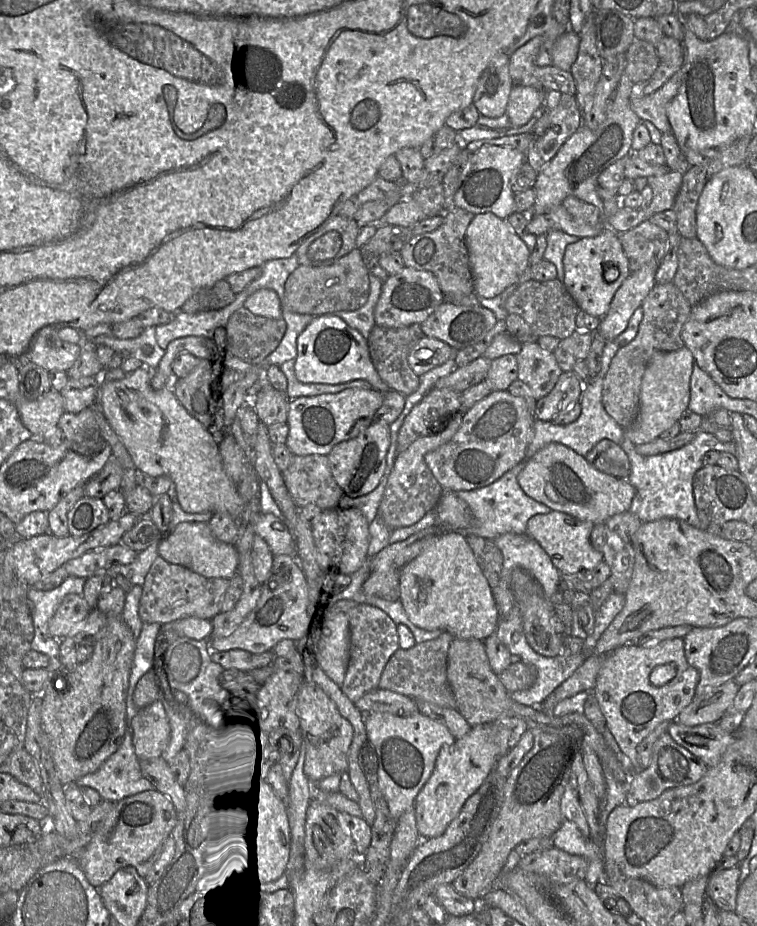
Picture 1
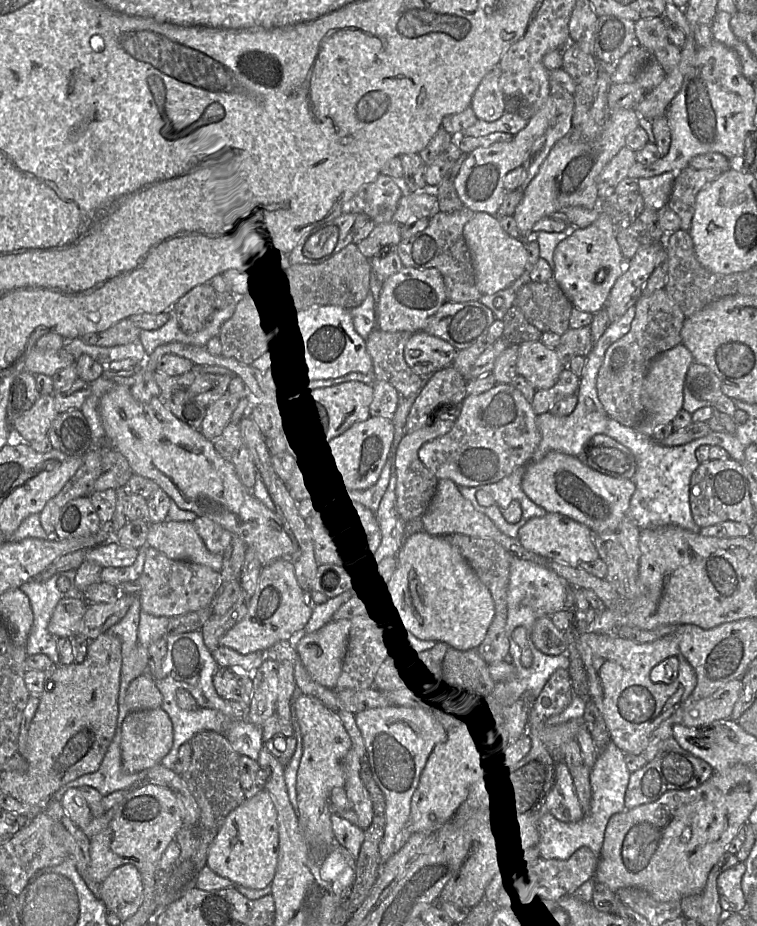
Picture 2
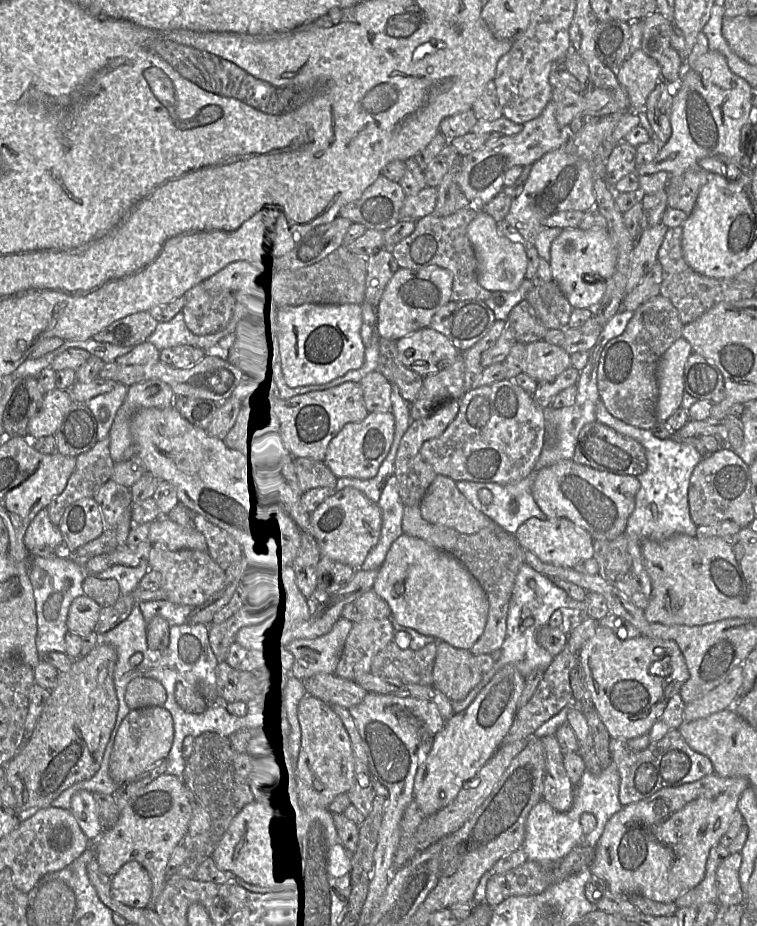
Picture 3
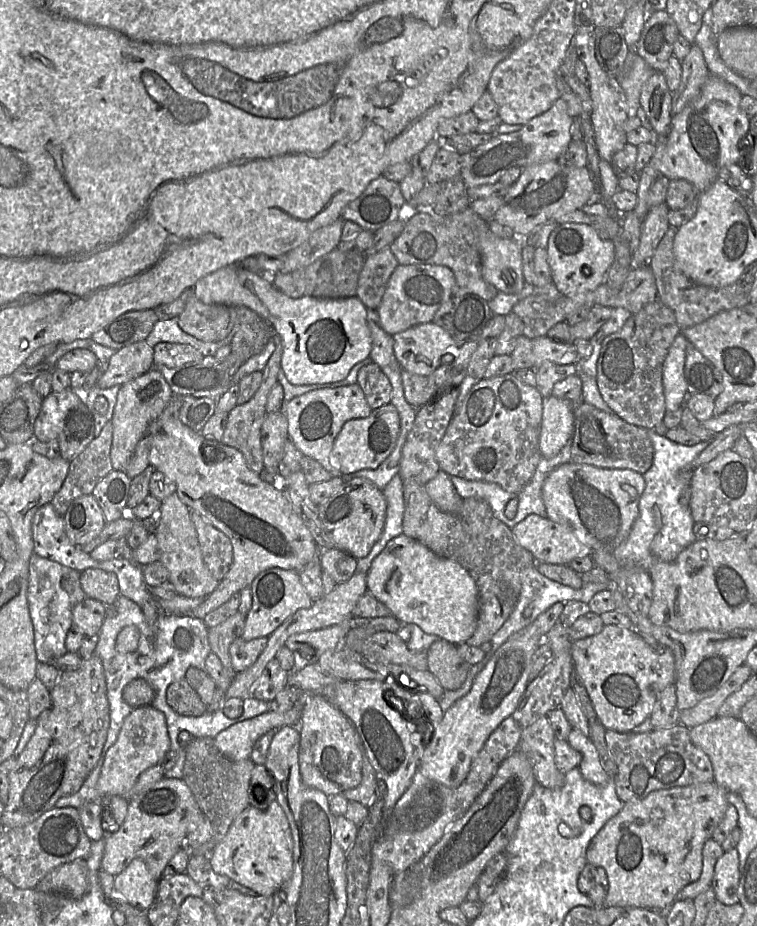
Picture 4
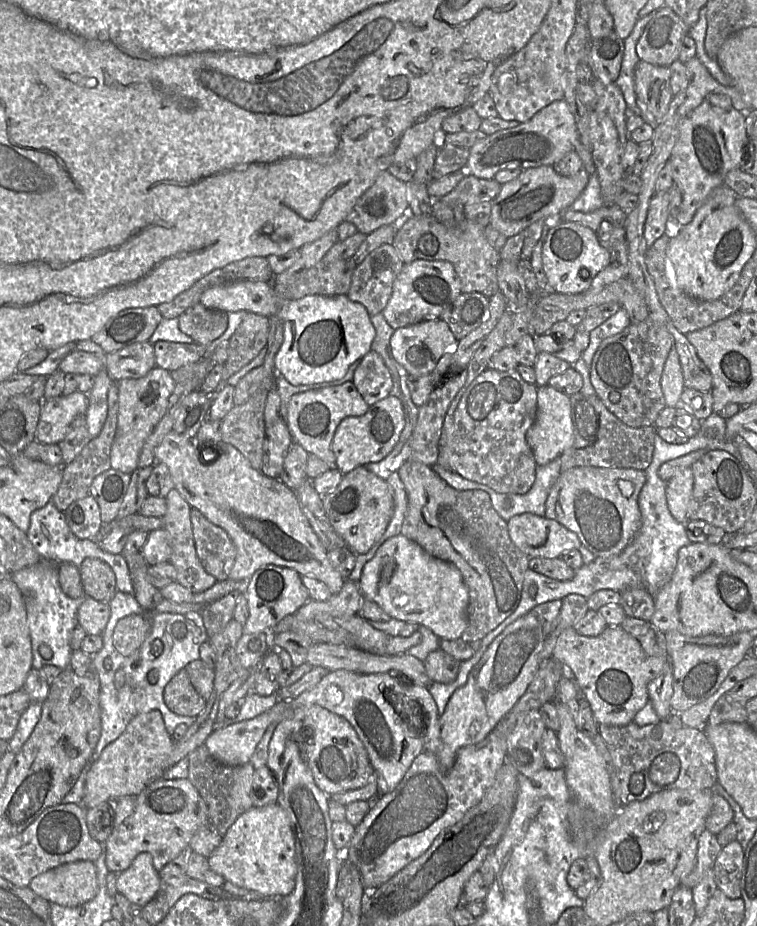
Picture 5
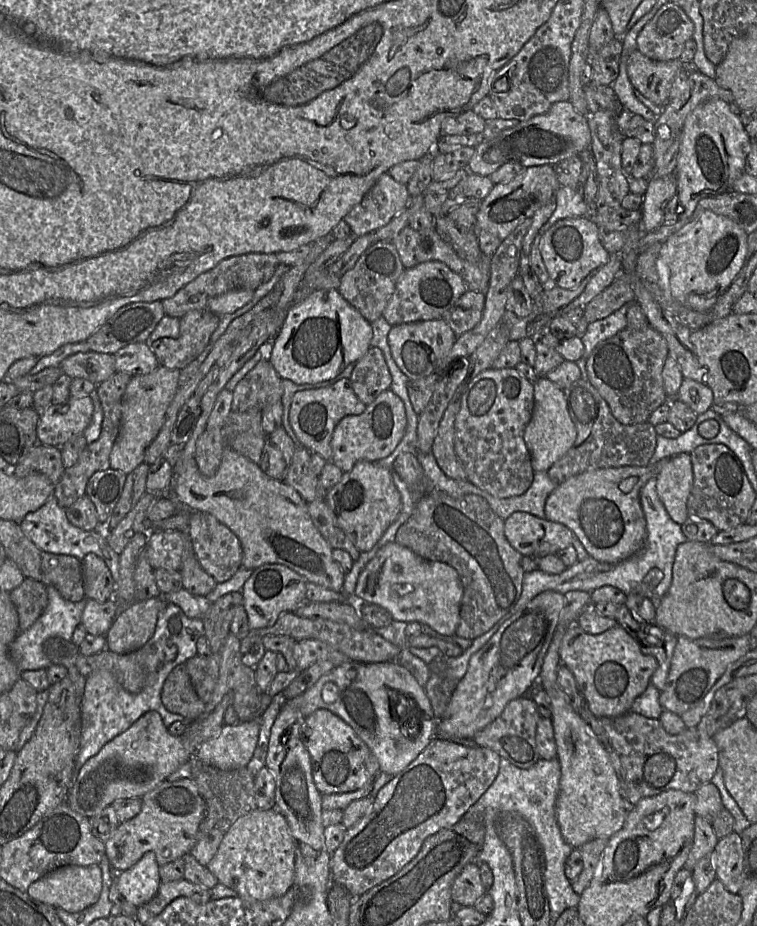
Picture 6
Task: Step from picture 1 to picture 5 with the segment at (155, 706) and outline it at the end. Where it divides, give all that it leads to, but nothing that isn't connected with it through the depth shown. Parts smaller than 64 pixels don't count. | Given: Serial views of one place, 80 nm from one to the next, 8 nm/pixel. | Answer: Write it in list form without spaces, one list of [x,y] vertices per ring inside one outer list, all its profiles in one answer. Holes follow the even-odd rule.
[[[152,710],[136,715],[125,731],[105,747],[88,771],[81,805],[90,809],[116,797],[135,798],[152,781],[162,778],[168,769],[174,746],[175,742],[166,730],[160,711]]]

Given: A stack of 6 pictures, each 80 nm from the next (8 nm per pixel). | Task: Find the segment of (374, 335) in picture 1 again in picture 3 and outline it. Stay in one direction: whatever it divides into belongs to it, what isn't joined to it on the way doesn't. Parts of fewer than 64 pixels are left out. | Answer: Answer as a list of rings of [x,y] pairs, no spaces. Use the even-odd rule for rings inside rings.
[[[379,338],[377,371],[399,388],[406,402],[411,404],[416,400],[424,377],[404,366],[398,355],[396,340]]]

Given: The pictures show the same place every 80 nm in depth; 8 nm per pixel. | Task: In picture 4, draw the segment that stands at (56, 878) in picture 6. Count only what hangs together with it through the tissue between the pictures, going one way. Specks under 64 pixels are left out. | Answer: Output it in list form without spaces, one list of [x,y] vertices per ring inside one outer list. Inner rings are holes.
[[[77,859],[49,872],[35,887],[37,891],[60,891],[73,898],[81,898],[87,891],[87,862]]]

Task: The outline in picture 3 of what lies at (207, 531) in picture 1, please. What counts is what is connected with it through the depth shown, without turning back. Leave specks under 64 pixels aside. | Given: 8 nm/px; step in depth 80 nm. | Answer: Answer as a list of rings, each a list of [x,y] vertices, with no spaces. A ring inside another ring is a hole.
[[[161,515],[149,524],[148,541],[162,543],[171,551],[194,549],[207,552],[205,537],[193,525],[184,527]]]

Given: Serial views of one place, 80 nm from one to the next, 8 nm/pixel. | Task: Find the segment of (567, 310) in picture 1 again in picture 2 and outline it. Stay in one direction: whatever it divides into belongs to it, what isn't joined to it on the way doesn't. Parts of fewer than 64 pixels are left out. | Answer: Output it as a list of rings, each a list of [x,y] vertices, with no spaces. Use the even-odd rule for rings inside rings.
[[[552,277],[546,282],[528,282],[517,292],[514,305],[518,307],[529,323],[544,332],[562,336],[569,328],[569,319],[574,306]]]

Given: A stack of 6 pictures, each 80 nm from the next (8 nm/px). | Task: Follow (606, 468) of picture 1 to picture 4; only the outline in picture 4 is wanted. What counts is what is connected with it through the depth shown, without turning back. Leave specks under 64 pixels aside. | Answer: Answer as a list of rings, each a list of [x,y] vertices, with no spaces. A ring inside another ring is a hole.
[[[573,404],[574,433],[570,462],[607,469],[629,469],[644,474],[652,465],[654,449],[649,430],[624,424],[609,414],[602,413],[590,404]]]

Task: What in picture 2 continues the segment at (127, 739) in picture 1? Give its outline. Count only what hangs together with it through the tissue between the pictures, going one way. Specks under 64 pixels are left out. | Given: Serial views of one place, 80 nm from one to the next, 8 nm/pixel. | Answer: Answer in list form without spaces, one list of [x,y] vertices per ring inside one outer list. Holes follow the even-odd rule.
[[[121,728],[116,729],[112,743],[108,748],[100,768],[96,772],[83,775],[69,782],[56,792],[53,798],[61,801],[67,790],[80,787],[94,788],[105,797],[116,791],[129,791],[142,784],[143,775],[141,773],[130,774],[123,769],[121,731]]]

